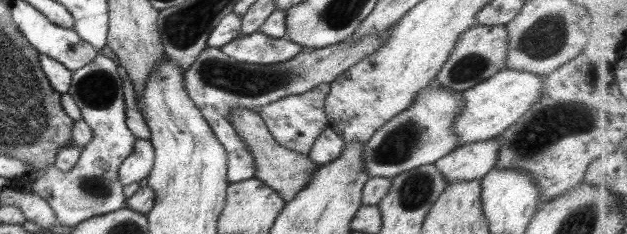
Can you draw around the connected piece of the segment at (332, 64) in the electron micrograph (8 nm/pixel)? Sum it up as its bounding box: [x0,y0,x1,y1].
[182,25,393,183]

